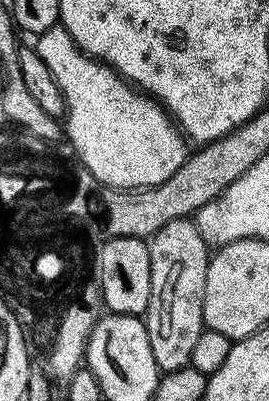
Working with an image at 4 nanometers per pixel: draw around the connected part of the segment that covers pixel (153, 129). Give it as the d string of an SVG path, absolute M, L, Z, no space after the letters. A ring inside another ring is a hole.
M62 24L54 25L49 31L38 34L33 47L45 59L45 67L53 71L57 87L61 87L67 104L65 114L65 137L71 140L79 152L81 165L88 169L103 185L115 189L148 189L165 183L189 154L189 145L180 128L171 119L171 114L153 97L135 88L130 81L116 73L110 65L104 65L77 47L77 43Z

